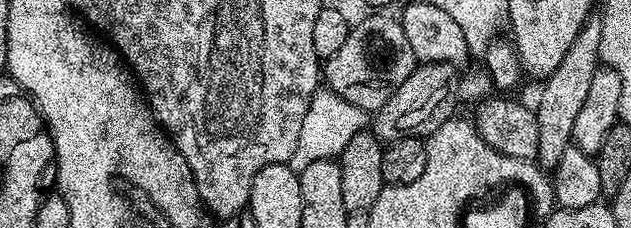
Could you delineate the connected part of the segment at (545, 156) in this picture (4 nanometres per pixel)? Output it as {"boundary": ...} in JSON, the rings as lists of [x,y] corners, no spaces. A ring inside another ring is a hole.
{"boundary":[[[592,16],[585,20],[581,32],[577,32],[577,40],[573,40],[569,52],[565,52],[565,60],[557,64],[557,68],[542,83],[543,91],[539,94],[539,106],[534,107],[537,116],[537,162],[544,171],[554,171],[567,147],[573,143],[573,124],[577,120],[577,112],[581,112],[581,104],[585,104],[587,93],[593,76],[600,68],[599,49],[601,48],[601,17]]]}

